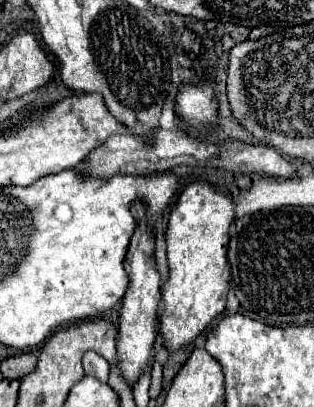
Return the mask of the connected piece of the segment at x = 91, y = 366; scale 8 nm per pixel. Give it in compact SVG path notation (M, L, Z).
M87 352L83 356L83 368L85 368L85 374L95 376L99 382L107 382L109 378L109 362L101 358L97 352Z

